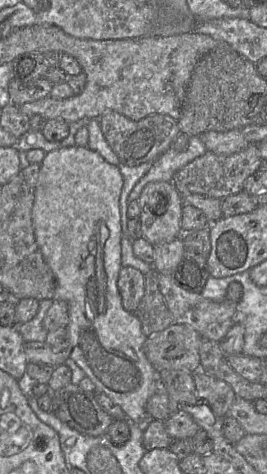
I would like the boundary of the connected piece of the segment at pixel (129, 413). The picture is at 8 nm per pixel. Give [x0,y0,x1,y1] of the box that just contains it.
[32,146,158,426]

